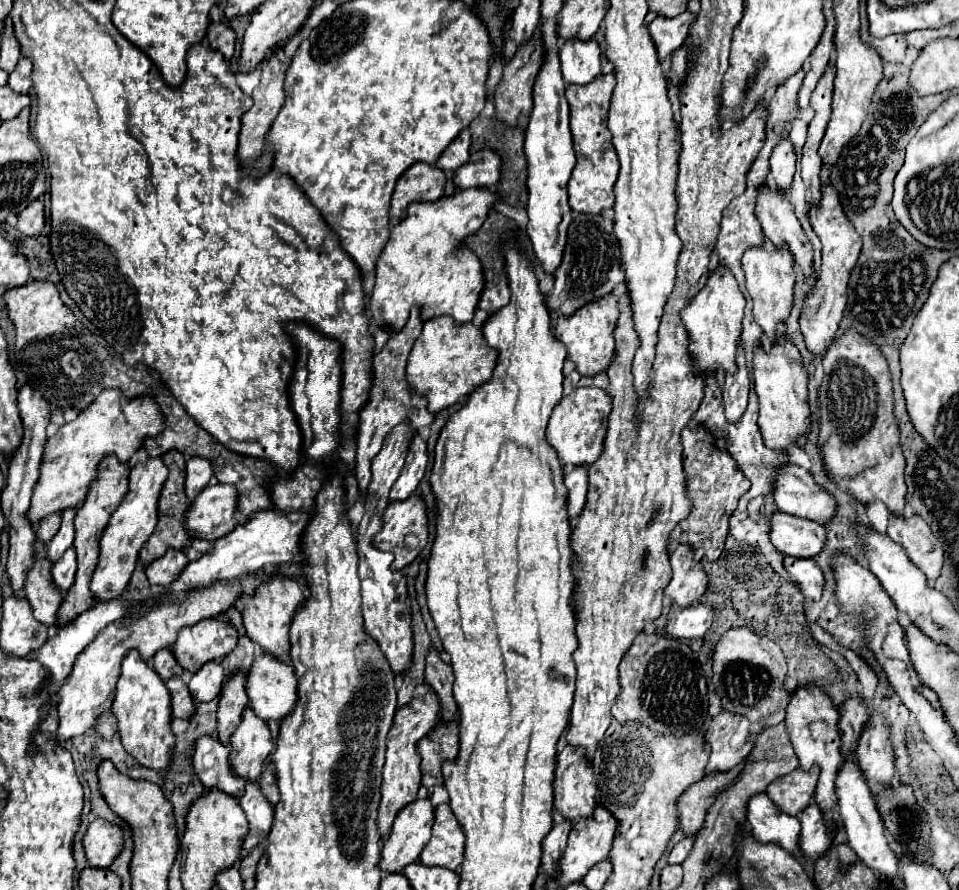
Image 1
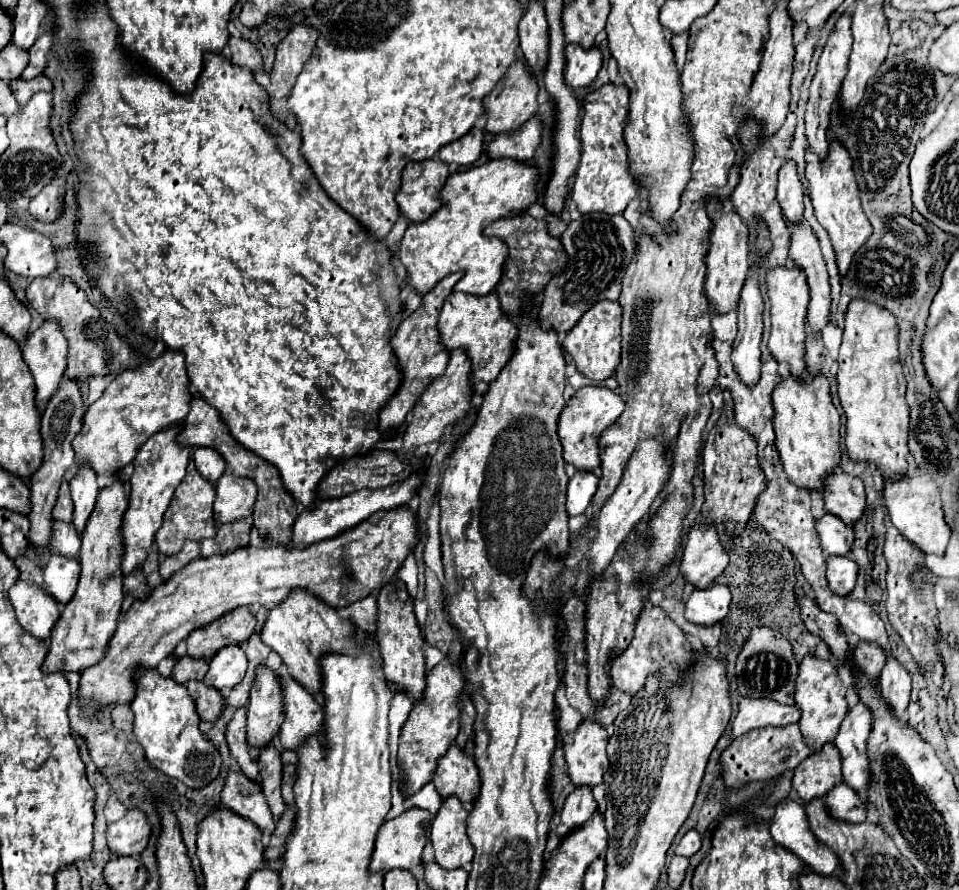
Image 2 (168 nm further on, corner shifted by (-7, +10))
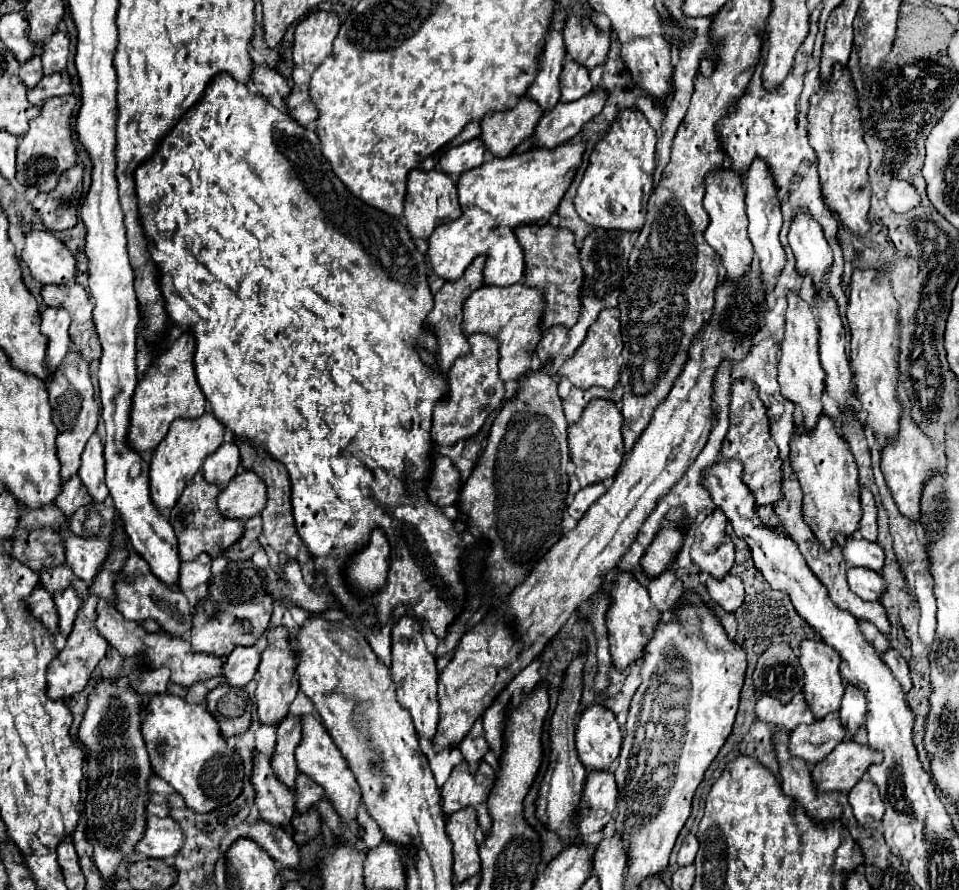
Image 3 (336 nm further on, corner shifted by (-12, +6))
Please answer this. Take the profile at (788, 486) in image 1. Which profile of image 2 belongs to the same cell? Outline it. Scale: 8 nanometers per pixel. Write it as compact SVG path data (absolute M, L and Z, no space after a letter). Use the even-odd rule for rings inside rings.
M831 473L823 479L823 503L825 509L837 515L847 525L853 525L865 507L863 481L845 473Z

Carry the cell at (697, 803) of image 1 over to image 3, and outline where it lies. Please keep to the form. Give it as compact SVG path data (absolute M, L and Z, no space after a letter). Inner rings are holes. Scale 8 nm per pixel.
M832 711L812 725L796 727L790 735L790 753L802 757L812 767L822 761L844 739L846 729L842 727L840 713Z

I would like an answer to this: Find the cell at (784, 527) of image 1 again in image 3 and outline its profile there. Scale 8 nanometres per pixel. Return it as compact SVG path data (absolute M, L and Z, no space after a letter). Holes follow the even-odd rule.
M856 537L846 539L842 553L844 553L848 567L866 567L876 573L882 571L884 559L886 559L886 555L878 543L870 543L870 541L856 539Z

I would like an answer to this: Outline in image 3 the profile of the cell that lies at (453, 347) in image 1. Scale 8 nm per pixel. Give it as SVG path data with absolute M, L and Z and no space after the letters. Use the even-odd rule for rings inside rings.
M484 285L476 289L464 303L464 333L488 333L498 339L500 343L500 377L502 381L510 381L520 377L530 369L532 353L536 345L542 339L542 313L544 313L546 301L544 293L526 287L526 285L510 285L510 287L492 287Z

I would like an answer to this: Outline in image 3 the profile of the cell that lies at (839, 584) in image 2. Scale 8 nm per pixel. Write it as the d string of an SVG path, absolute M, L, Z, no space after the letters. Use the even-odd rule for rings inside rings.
M864 567L848 571L848 585L864 601L878 601L886 591L886 581L878 573Z

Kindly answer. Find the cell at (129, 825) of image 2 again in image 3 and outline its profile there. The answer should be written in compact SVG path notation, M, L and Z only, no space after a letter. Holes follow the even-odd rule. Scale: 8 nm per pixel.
M148 817L148 829L144 839L138 843L136 853L154 859L174 859L184 845L184 831L172 817Z

